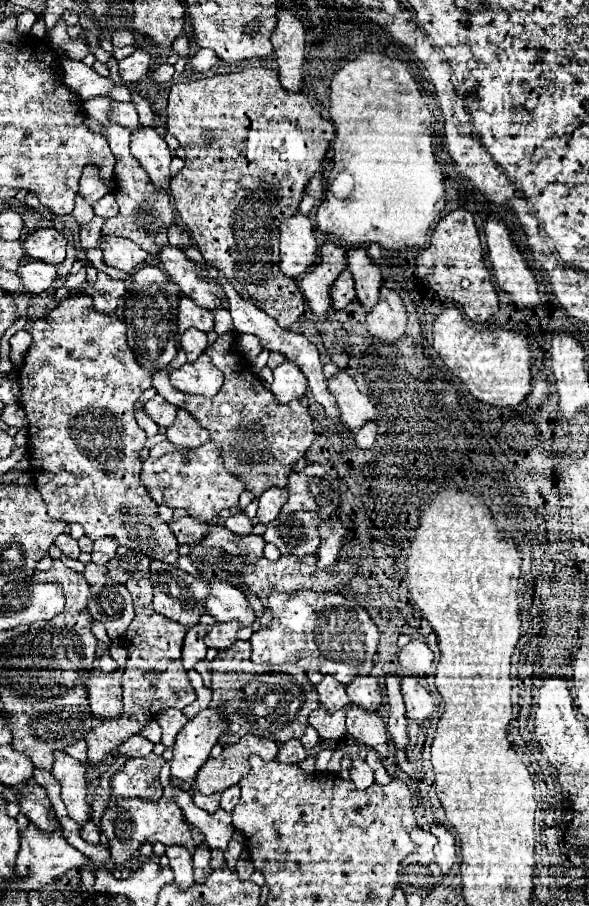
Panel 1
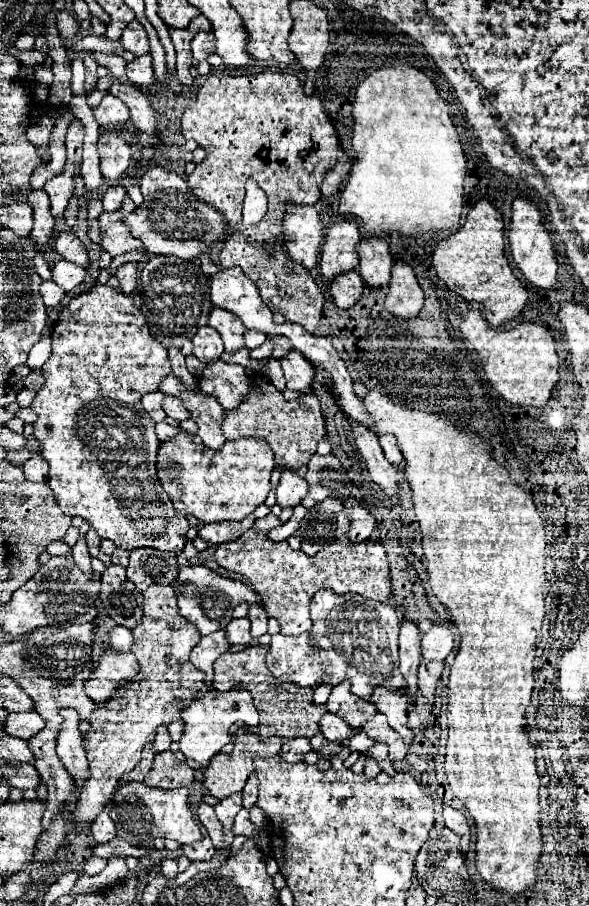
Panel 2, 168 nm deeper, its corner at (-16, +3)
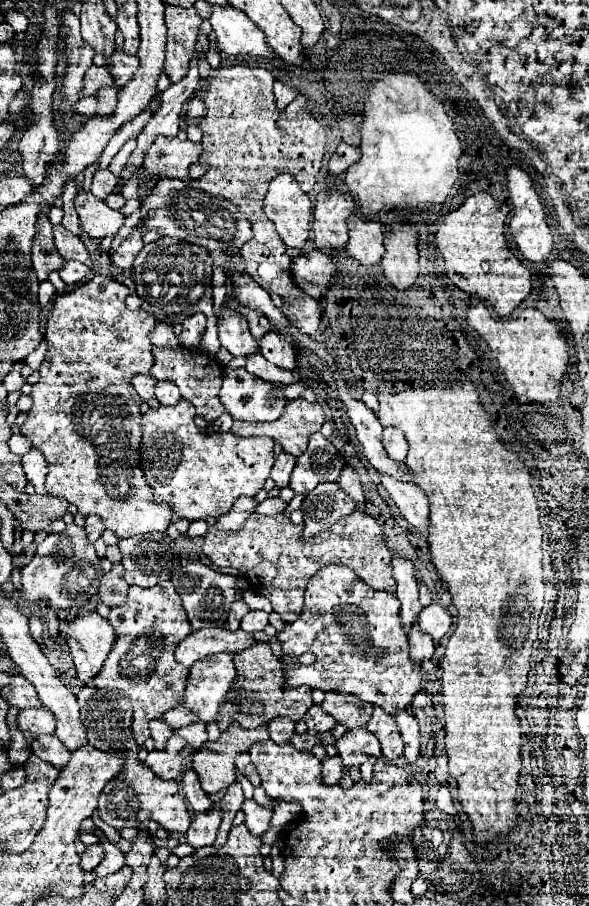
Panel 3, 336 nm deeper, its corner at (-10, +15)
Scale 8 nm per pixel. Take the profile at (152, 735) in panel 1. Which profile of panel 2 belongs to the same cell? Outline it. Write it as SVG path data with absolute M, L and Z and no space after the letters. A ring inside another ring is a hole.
M160 727L160 729L156 731L156 739L154 739L154 749L156 749L156 753L170 749L170 743L172 743L172 737L170 737L168 729L166 729L166 727Z

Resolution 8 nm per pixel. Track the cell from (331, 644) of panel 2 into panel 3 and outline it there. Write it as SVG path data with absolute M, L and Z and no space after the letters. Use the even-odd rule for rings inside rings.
M326 565L308 581L304 611L294 623L288 623L286 629L278 633L278 641L286 653L282 661L290 661L290 673L284 671L286 683L290 685L306 685L324 693L334 689L336 693L356 695L366 703L382 707L390 715L406 709L422 687L420 663L408 657L408 637L402 629L398 597L388 591L372 589L346 565ZM306 651L314 653L316 661L312 665L298 665L292 657L300 657Z

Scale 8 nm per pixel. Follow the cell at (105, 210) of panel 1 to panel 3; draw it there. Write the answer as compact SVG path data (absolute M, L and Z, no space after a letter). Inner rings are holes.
M100 169L100 171L96 171L94 177L92 177L90 191L92 191L94 197L106 199L106 197L114 191L114 185L116 185L116 177L114 177L108 169Z

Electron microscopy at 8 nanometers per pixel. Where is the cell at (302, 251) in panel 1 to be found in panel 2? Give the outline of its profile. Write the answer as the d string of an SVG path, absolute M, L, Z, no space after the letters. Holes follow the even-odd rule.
M286 205L282 229L290 257L312 271L318 265L320 245L324 243L324 227L318 211L314 207Z

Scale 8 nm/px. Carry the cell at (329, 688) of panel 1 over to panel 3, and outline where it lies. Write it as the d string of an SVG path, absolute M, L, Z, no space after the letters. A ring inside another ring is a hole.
M326 693L322 709L346 729L364 727L374 713L374 707L366 705L366 701L350 695L340 695L340 693Z

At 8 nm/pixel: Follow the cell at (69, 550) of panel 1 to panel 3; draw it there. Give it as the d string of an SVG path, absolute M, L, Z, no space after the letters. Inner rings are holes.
M88 515L84 529L88 533L88 541L94 543L104 533L104 523L102 523L102 519L98 515Z

